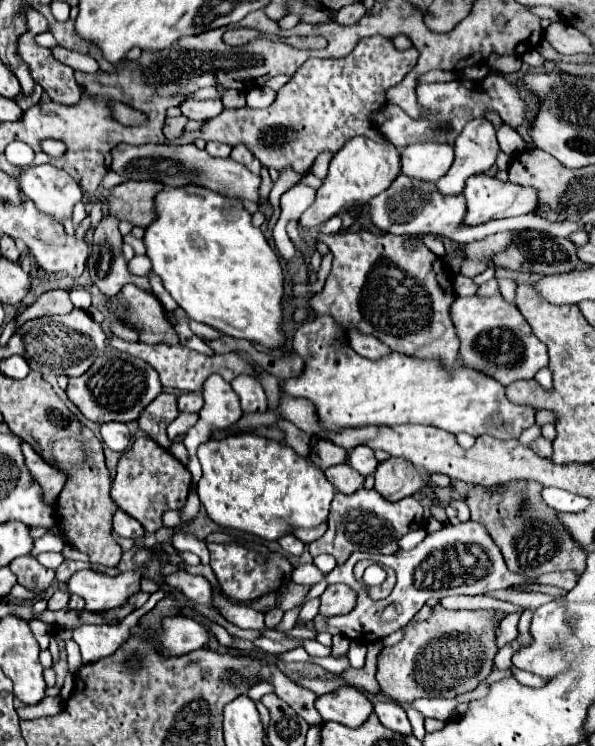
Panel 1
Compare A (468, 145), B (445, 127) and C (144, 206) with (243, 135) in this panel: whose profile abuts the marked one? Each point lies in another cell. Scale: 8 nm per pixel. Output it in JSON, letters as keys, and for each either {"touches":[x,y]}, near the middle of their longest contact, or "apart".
{"A":"apart","B":{"touches":[380,132]},"C":"apart"}

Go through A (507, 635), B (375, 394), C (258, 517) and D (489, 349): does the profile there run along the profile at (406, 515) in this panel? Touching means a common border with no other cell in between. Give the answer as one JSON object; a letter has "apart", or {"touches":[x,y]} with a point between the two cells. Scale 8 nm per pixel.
{"A":"apart","B":"apart","C":{"touches":[326,520]},"D":"apart"}

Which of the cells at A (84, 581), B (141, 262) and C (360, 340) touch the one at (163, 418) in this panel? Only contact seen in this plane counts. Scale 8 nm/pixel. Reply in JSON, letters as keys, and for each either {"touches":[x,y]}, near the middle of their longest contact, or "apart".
{"A":"apart","B":"apart","C":"apart"}

